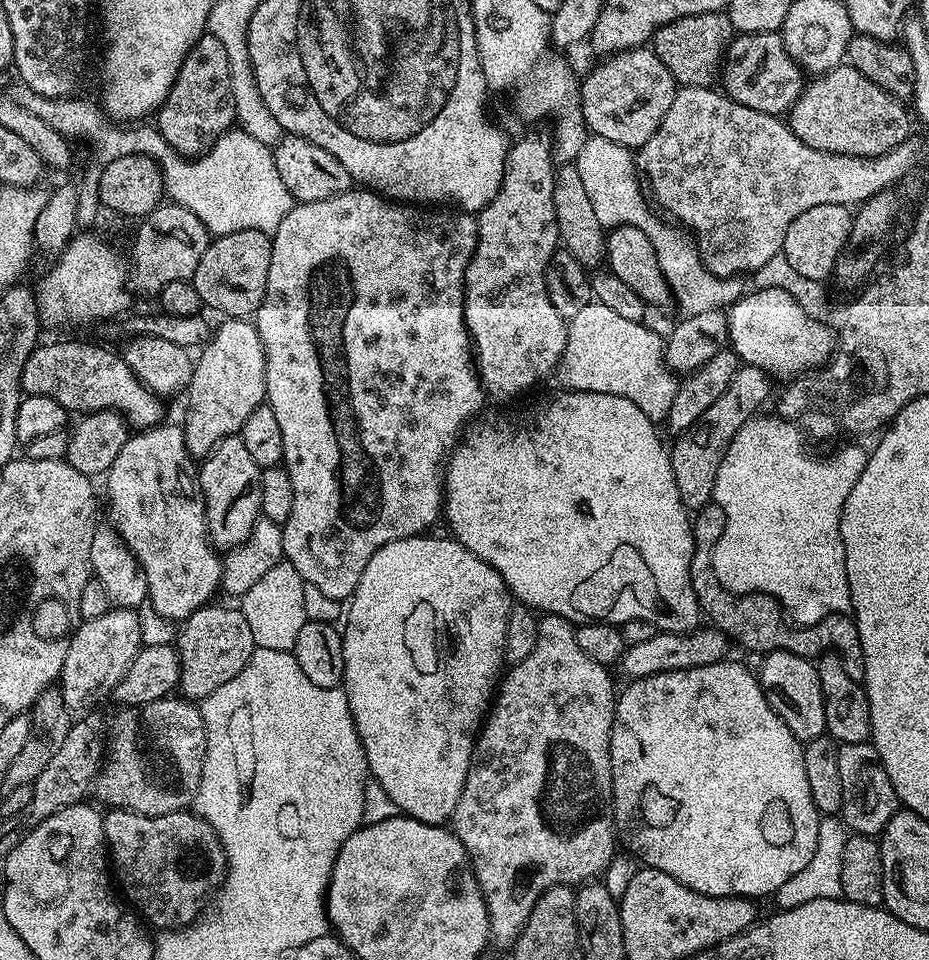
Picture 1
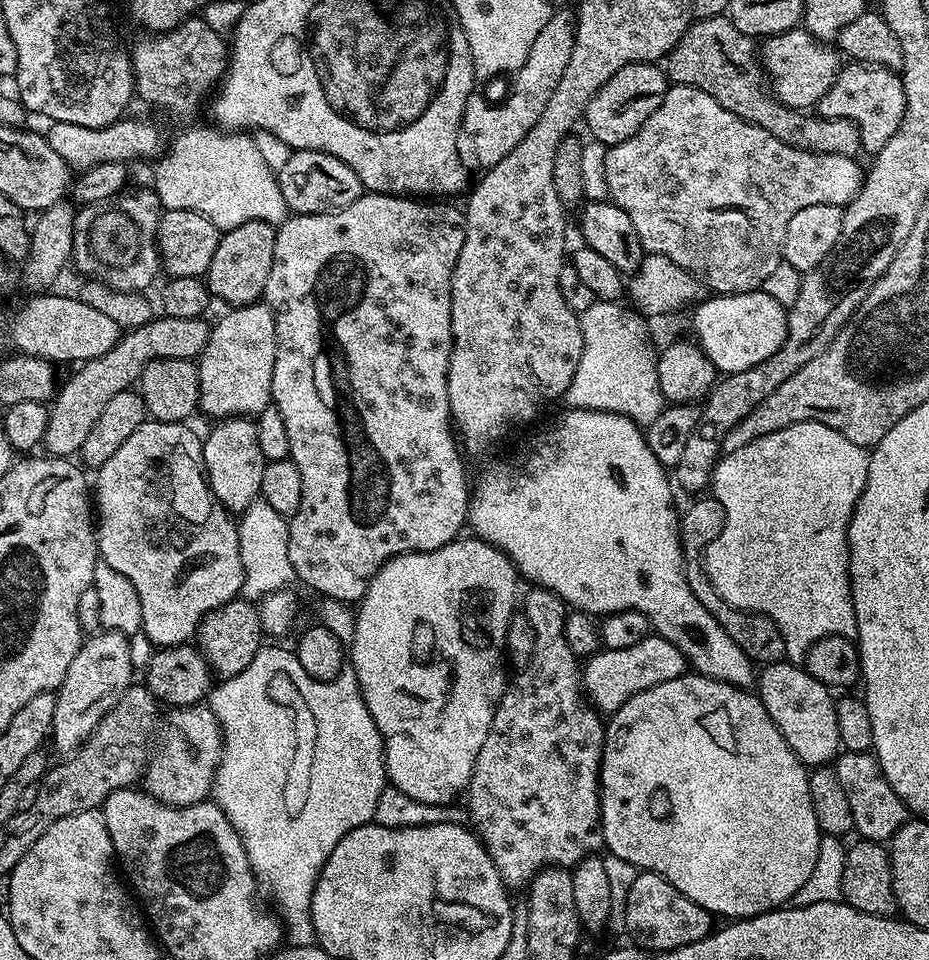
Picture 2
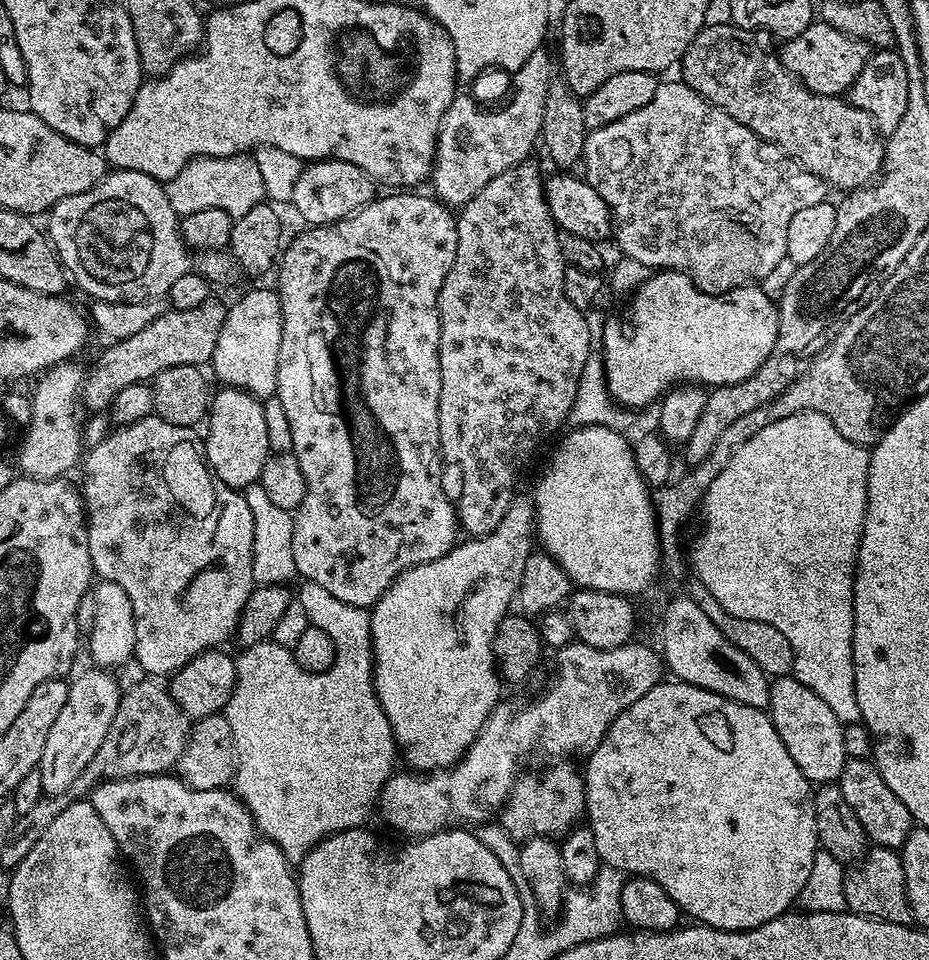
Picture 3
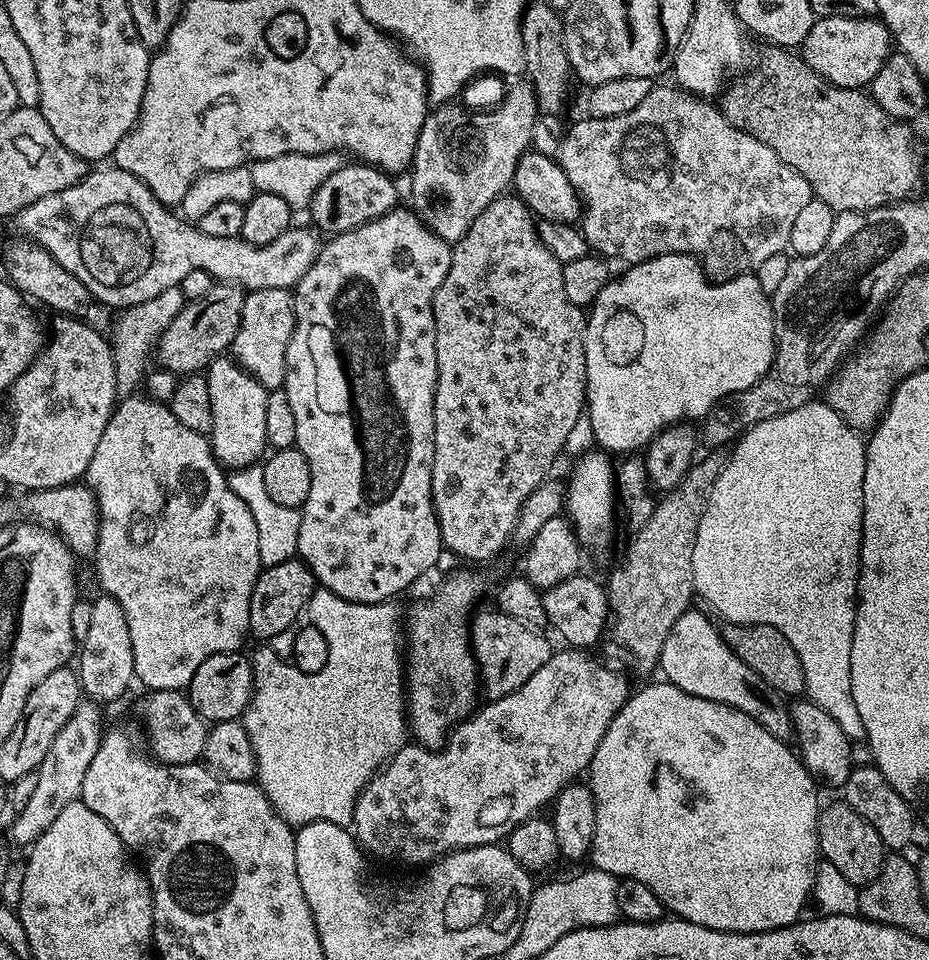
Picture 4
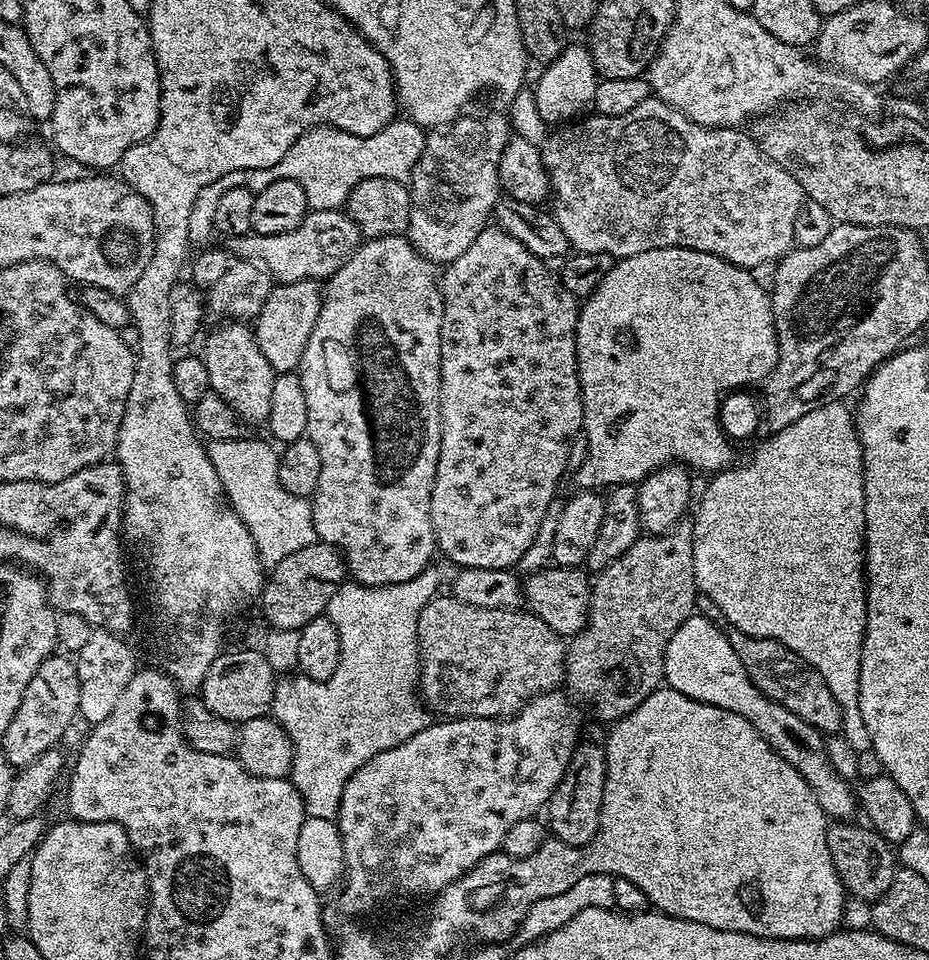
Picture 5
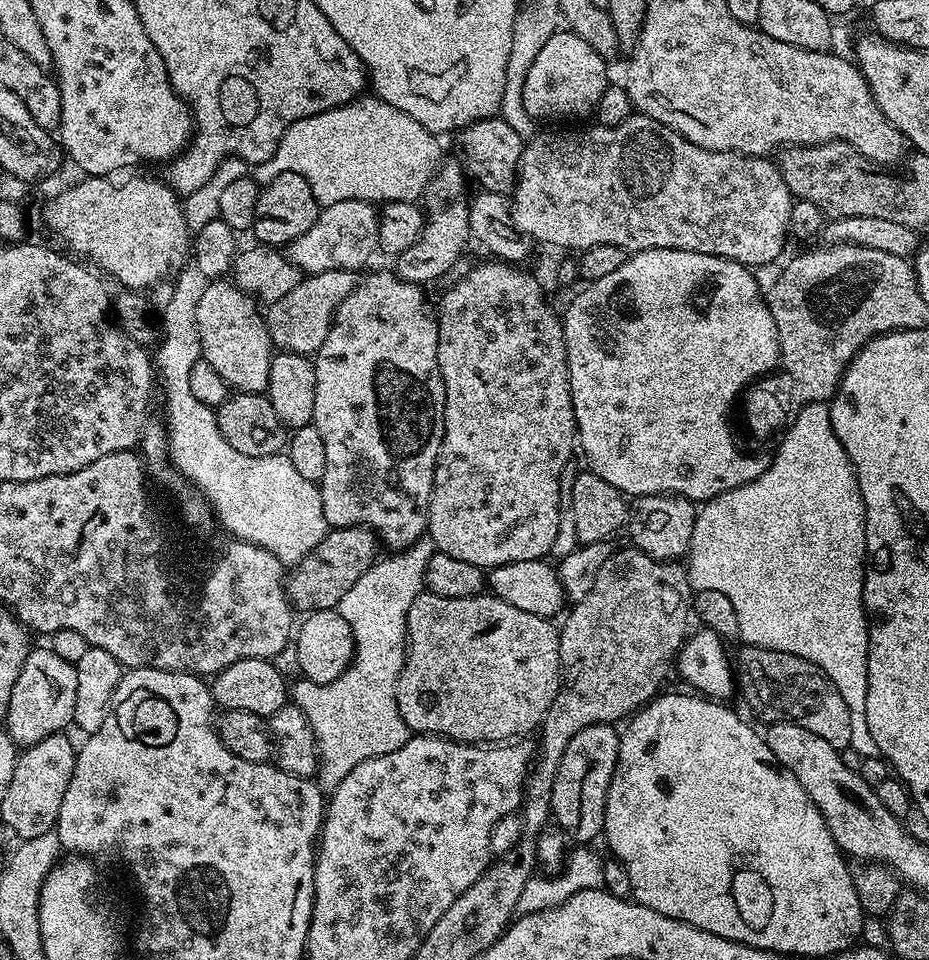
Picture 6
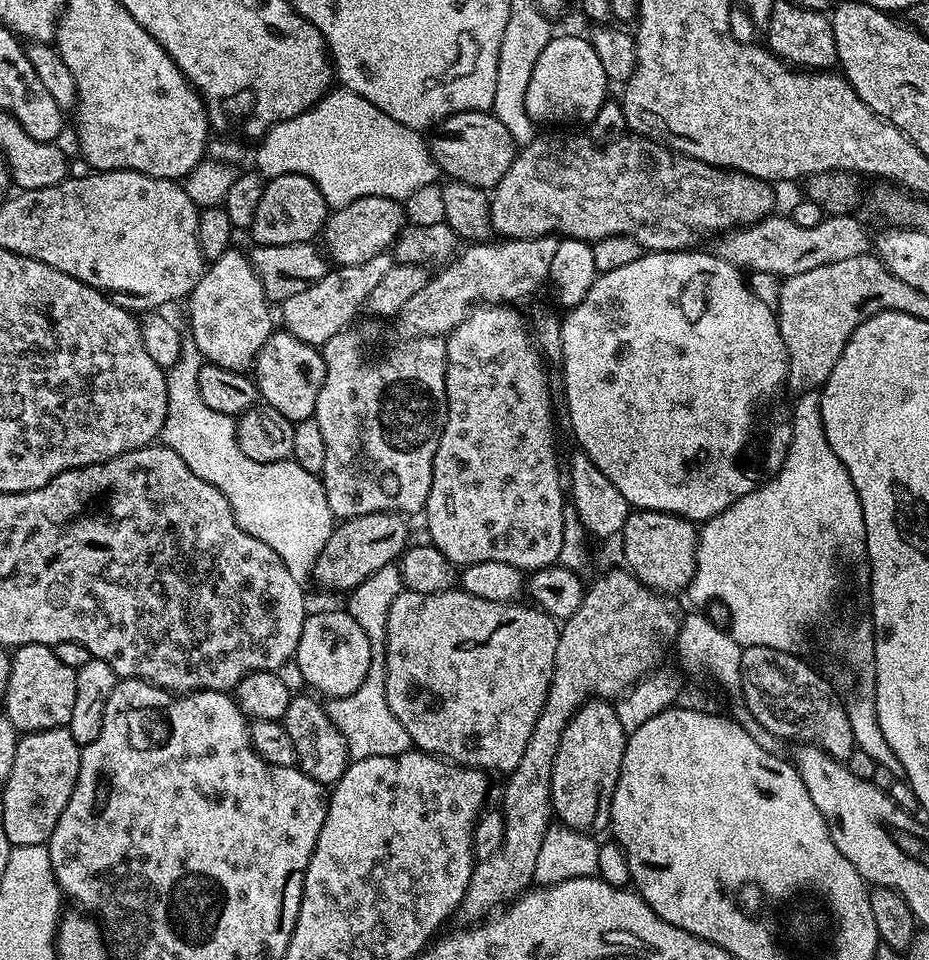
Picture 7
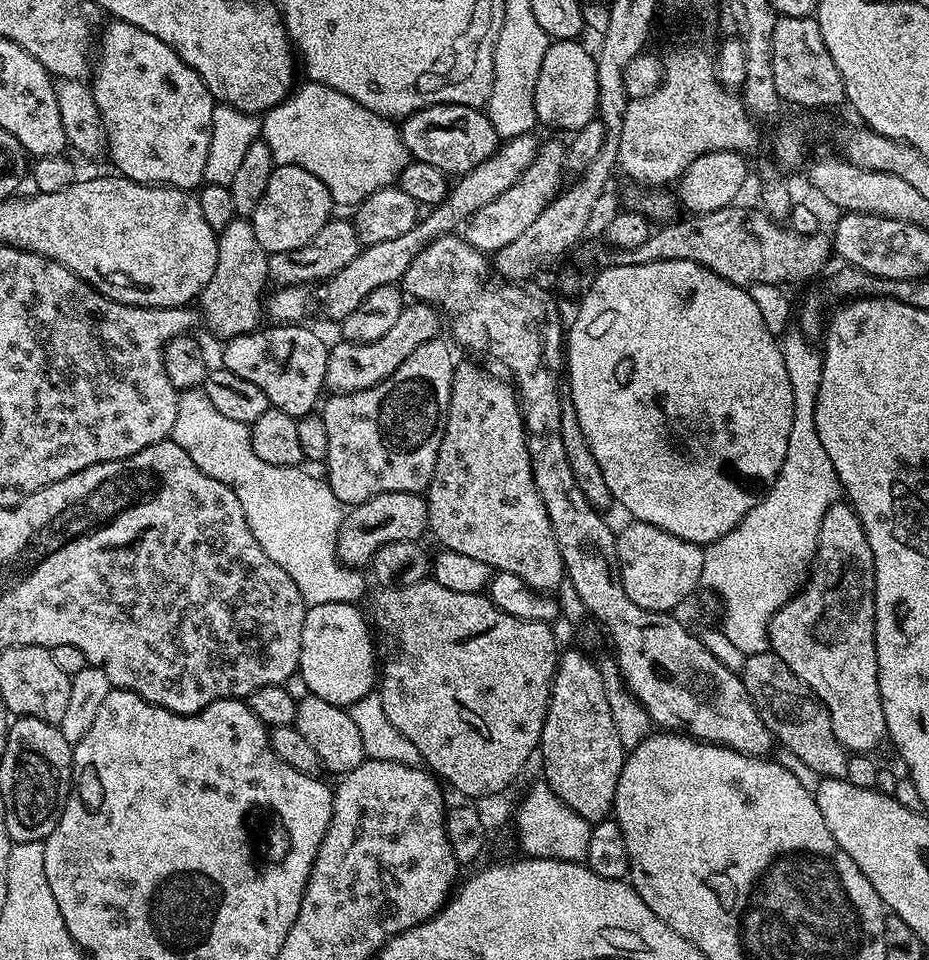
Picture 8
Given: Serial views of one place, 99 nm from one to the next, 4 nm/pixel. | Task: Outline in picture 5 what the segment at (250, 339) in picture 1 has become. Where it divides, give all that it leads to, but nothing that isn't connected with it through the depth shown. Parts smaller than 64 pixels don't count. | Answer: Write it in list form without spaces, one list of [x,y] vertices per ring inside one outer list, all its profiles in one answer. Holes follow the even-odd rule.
[[[315,280],[276,284],[266,298],[266,306],[256,315],[256,341],[262,354],[266,354],[266,362],[270,362],[270,366],[278,374],[296,372],[299,369],[308,335],[314,330],[314,322],[320,313],[321,299],[322,288]]]

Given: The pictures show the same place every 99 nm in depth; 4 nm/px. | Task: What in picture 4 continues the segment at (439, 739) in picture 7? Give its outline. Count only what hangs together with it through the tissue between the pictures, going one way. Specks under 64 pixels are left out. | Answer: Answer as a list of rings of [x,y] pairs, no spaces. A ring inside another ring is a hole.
[[[477,611],[470,620],[470,639],[472,654],[476,658],[478,680],[483,695],[485,692],[489,701],[518,690],[518,686],[527,682],[534,670],[542,670],[542,666],[546,666],[554,651],[554,645],[544,637],[543,631],[526,626],[505,612],[491,611]]]

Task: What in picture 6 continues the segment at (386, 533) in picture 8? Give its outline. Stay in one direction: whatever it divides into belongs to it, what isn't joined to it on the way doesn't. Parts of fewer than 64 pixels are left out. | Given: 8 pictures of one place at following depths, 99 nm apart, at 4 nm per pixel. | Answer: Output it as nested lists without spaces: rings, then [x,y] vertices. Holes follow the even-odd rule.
[[[363,527],[338,528],[324,533],[322,542],[306,554],[297,564],[291,565],[286,576],[284,592],[288,596],[293,609],[297,613],[307,614],[336,608],[339,605],[342,594],[370,570],[370,566],[378,559],[378,537],[375,532]]]

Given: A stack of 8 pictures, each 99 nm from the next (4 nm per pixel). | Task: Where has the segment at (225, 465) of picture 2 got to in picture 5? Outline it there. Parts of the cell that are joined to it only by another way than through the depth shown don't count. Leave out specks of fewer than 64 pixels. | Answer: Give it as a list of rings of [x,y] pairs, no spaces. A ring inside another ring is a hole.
[[[224,322],[216,327],[220,328],[214,329],[205,338],[204,352],[202,351],[206,374],[210,374],[208,387],[211,391],[217,392],[234,409],[236,415],[240,417],[245,425],[263,425],[270,414],[270,397],[272,391],[274,391],[274,382],[278,373],[272,369],[270,362],[266,362],[266,354],[262,354],[262,350],[258,346],[255,331],[247,323]]]

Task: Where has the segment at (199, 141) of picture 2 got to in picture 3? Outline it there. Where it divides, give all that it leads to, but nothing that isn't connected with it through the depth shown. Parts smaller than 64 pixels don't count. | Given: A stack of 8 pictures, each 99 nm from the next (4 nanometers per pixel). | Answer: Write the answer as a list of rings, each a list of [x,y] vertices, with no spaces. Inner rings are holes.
[[[248,154],[238,156],[195,156],[190,163],[182,166],[173,180],[167,181],[170,206],[174,206],[177,217],[183,218],[198,210],[222,210],[235,218],[254,210],[254,206],[265,203],[262,174],[258,170],[258,162]]]

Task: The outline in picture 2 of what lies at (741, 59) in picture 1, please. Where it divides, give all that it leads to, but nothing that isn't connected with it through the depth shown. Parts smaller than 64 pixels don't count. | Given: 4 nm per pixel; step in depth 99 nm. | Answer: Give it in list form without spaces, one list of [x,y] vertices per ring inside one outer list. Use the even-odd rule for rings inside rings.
[[[803,26],[767,37],[758,55],[770,81],[772,94],[786,106],[801,110],[812,110],[819,105],[826,90],[834,86],[842,67],[841,53],[825,41],[815,40]]]

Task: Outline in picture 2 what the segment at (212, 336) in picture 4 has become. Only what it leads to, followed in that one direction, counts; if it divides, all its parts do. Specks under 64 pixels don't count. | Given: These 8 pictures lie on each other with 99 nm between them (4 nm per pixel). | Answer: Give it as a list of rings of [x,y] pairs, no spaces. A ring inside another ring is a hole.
[[[157,315],[141,328],[125,331],[120,341],[106,354],[93,360],[85,360],[68,381],[59,385],[58,391],[48,409],[48,425],[42,441],[47,455],[72,458],[79,453],[82,442],[86,442],[94,422],[98,422],[102,410],[122,390],[137,383],[144,367],[162,358],[196,360],[204,351],[210,331],[209,321],[204,318],[170,318]]]

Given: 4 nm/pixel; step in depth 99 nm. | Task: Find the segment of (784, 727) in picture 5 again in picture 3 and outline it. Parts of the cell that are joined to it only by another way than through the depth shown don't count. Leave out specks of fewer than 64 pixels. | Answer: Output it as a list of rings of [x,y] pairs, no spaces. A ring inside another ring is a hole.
[[[680,594],[677,600],[670,601],[664,612],[662,659],[667,671],[673,672],[677,681],[722,694],[722,698],[742,702],[742,706],[767,709],[770,677],[761,670],[758,662],[754,662],[754,658],[750,658],[750,654],[738,650],[734,642],[726,639],[722,630],[706,618],[702,606],[687,594]]]

